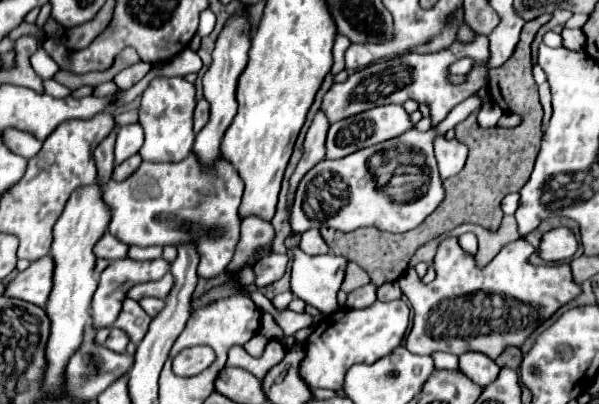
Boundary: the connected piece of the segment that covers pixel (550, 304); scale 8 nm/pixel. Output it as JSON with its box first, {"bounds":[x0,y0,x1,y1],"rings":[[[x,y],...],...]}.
{"bounds":[398,238,580,360],"rings":[[[444,238],[432,260],[436,270],[434,282],[422,284],[412,268],[398,280],[414,312],[404,346],[412,354],[450,352],[460,356],[472,350],[484,352],[492,360],[506,346],[522,346],[544,318],[580,294],[570,264],[532,266],[528,262],[530,254],[532,246],[520,238],[504,244],[486,268],[478,268],[474,256],[460,248],[458,238]]]}

